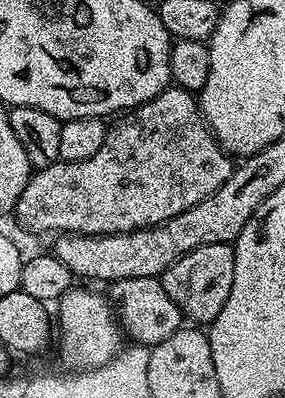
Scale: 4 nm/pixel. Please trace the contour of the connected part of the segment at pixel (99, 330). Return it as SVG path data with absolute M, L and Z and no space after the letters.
M73 288L60 299L58 342L60 338L60 362L65 366L65 371L97 370L99 366L105 366L114 360L125 345L126 338L113 303L105 295L104 298L92 290Z

